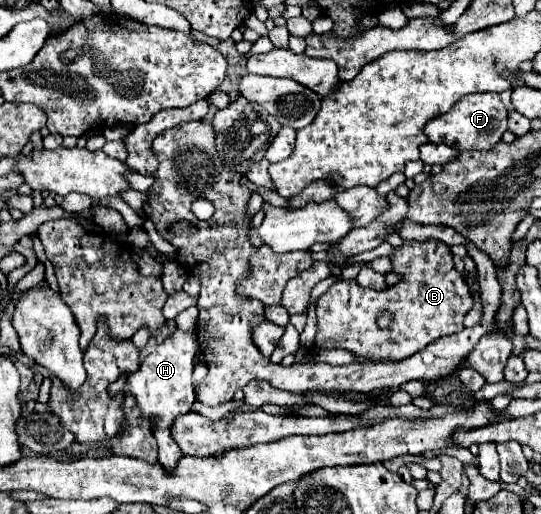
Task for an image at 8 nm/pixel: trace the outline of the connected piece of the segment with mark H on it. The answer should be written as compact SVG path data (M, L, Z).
M175 329L175 333L171 333L165 341L161 341L157 345L157 349L147 355L139 369L129 373L125 379L125 391L133 393L137 399L139 409L143 411L143 415L153 419L155 425L155 439L159 443L159 463L163 463L163 467L167 471L175 469L179 459L183 457L179 445L173 441L171 437L171 423L175 421L177 415L189 413L191 405L195 403L195 391L193 391L193 355L197 353L199 343L197 343L197 333L195 331L181 331Z

